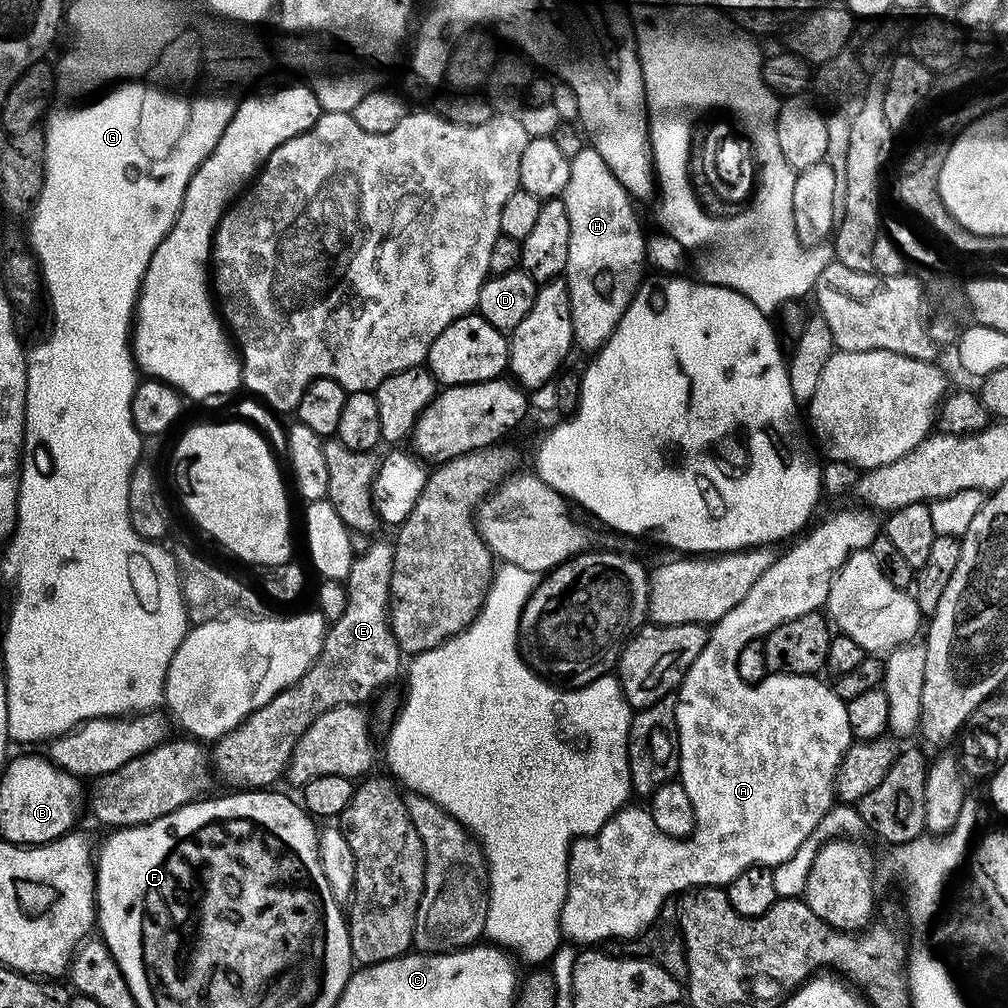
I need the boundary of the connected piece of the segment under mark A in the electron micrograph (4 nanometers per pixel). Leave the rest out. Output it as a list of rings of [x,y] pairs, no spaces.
[[[863,511],[838,512],[822,521],[816,529],[813,527],[807,534],[801,535],[791,545],[793,548],[789,552],[783,553],[781,551],[770,566],[770,570],[766,570],[766,574],[762,574],[762,578],[758,578],[758,582],[754,582],[754,586],[750,586],[750,594],[746,594],[746,598],[742,598],[742,602],[738,602],[738,606],[734,606],[734,610],[730,610],[730,614],[726,614],[716,624],[711,625],[706,646],[702,646],[702,654],[698,654],[698,658],[694,658],[694,666],[690,666],[686,678],[681,682],[678,691],[675,693],[679,711],[682,713],[682,731],[678,736],[678,747],[680,749],[678,779],[684,785],[686,794],[690,794],[690,802],[694,806],[694,818],[696,819],[695,829],[690,838],[667,836],[662,834],[662,830],[658,830],[658,826],[654,826],[654,818],[647,807],[632,808],[633,806],[625,806],[619,808],[602,826],[602,830],[596,832],[595,836],[582,836],[580,839],[574,840],[572,849],[568,852],[568,893],[560,911],[560,930],[569,941],[580,946],[592,946],[595,945],[592,944],[595,940],[609,940],[609,942],[612,942],[617,938],[639,936],[644,929],[649,928],[658,919],[665,907],[666,901],[664,899],[667,896],[674,895],[673,897],[675,897],[677,894],[683,894],[691,889],[705,886],[726,886],[734,878],[738,878],[738,874],[742,874],[742,870],[757,866],[775,866],[786,862],[807,840],[813,839],[816,827],[820,824],[820,819],[834,807],[836,768],[842,762],[848,747],[854,742],[850,730],[847,703],[839,696],[831,683],[823,684],[820,678],[816,676],[768,674],[764,680],[757,684],[747,684],[739,677],[739,654],[742,653],[742,648],[748,642],[754,642],[768,636],[770,630],[782,626],[782,622],[786,622],[790,618],[798,618],[802,614],[810,614],[823,609],[827,605],[832,580],[840,572],[841,566],[848,561],[848,557],[853,552],[871,549],[877,538],[878,520],[876,524],[875,518],[872,517],[875,515],[871,511]]]

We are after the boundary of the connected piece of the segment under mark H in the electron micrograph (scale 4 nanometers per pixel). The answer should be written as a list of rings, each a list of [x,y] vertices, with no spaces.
[[[584,146],[571,161],[570,182],[566,182],[566,190],[562,197],[566,214],[570,214],[570,254],[563,279],[570,294],[572,338],[575,347],[592,354],[608,341],[610,334],[618,326],[622,314],[626,314],[630,302],[636,297],[636,290],[645,275],[643,272],[646,272],[644,263],[646,232],[640,229],[640,220],[636,217],[637,205],[622,186],[622,182],[614,178],[610,166],[606,166],[598,150]]]

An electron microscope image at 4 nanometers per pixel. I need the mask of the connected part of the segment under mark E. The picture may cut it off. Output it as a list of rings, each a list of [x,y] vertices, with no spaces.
[[[384,540],[377,544],[372,544],[364,553],[357,555],[352,561],[352,569],[346,581],[348,590],[348,601],[346,602],[346,614],[342,618],[331,621],[330,627],[326,632],[326,639],[318,658],[298,678],[295,684],[284,688],[266,706],[254,710],[243,720],[233,732],[228,732],[220,740],[215,741],[216,748],[210,752],[210,764],[216,772],[231,787],[236,790],[264,790],[276,779],[285,775],[288,767],[288,760],[292,756],[294,746],[302,734],[318,718],[318,714],[326,714],[326,710],[334,710],[334,706],[343,704],[363,705],[364,700],[371,698],[375,692],[380,692],[396,675],[401,675],[402,664],[400,668],[400,659],[402,653],[398,642],[392,633],[392,627],[388,621],[388,606],[390,603],[390,593],[388,583],[392,577],[392,563],[394,554],[392,553],[393,545]]]

